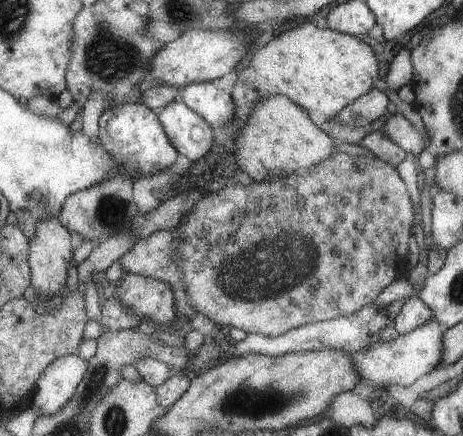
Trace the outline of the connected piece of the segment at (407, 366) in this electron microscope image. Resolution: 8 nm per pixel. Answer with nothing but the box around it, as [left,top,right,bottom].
[349,317,445,391]

